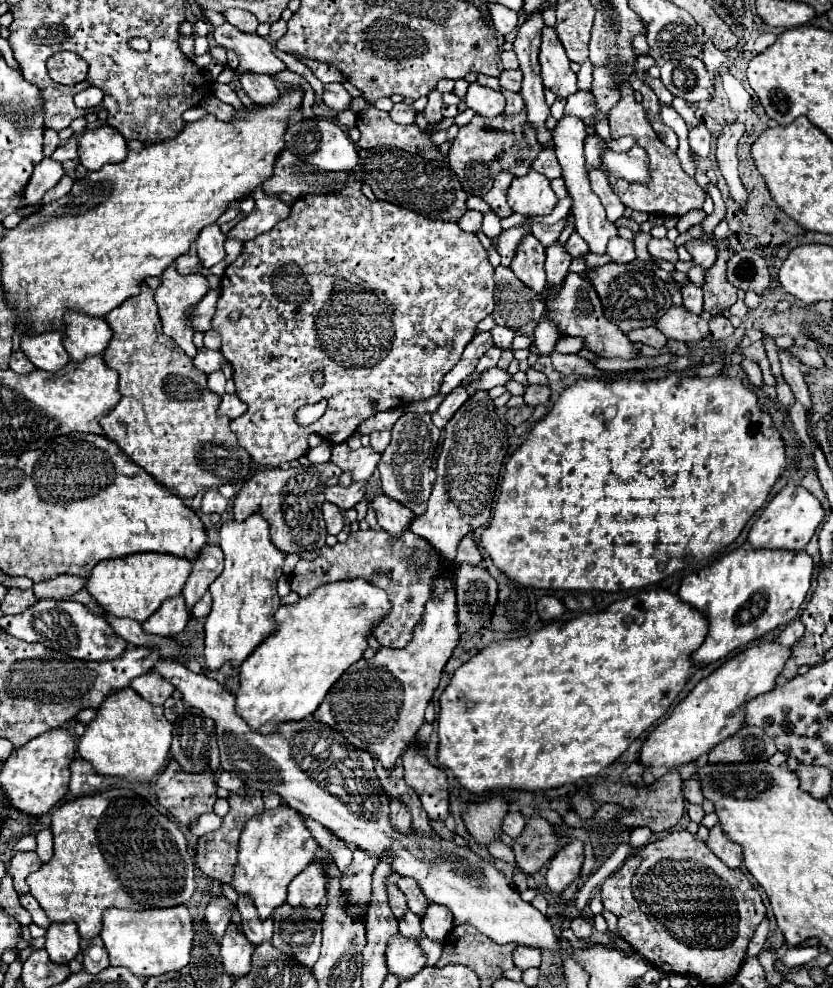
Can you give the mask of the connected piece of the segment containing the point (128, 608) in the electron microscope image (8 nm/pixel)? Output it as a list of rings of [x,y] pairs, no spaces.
[[[134,553],[122,559],[100,561],[88,577],[86,589],[108,613],[144,623],[162,605],[164,599],[182,593],[190,571],[192,563],[188,559],[162,553]]]

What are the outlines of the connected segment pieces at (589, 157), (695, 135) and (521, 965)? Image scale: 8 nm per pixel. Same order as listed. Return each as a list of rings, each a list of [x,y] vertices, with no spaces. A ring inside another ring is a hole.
[[[597,134],[588,135],[584,143],[584,157],[586,157],[586,169],[604,169],[601,163],[601,154],[607,147],[605,140]]]
[[[704,125],[690,129],[688,139],[690,139],[690,149],[694,153],[698,153],[700,157],[708,157],[708,153],[710,153],[710,131]]]
[[[518,945],[512,953],[512,959],[514,959],[514,965],[522,971],[530,969],[530,967],[540,967],[540,949]]]

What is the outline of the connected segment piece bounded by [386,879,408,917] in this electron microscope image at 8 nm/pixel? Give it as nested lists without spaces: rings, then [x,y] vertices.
[[[386,879],[386,891],[388,891],[388,903],[390,903],[390,907],[392,907],[392,913],[396,915],[396,917],[402,917],[402,913],[406,913],[406,897],[404,897],[404,893],[392,883],[392,881],[388,881]]]

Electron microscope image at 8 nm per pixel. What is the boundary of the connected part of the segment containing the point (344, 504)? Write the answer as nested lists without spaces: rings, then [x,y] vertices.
[[[354,481],[348,487],[340,487],[340,485],[326,487],[324,495],[326,495],[326,501],[330,501],[336,507],[340,507],[342,511],[346,511],[346,509],[352,509],[358,501],[364,499],[366,489],[368,489],[368,481]]]

